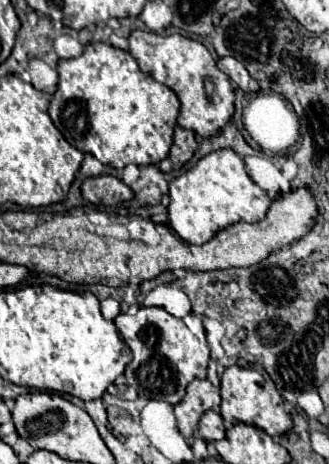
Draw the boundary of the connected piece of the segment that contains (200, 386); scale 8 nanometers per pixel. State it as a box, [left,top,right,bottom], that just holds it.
[174,380,220,438]

